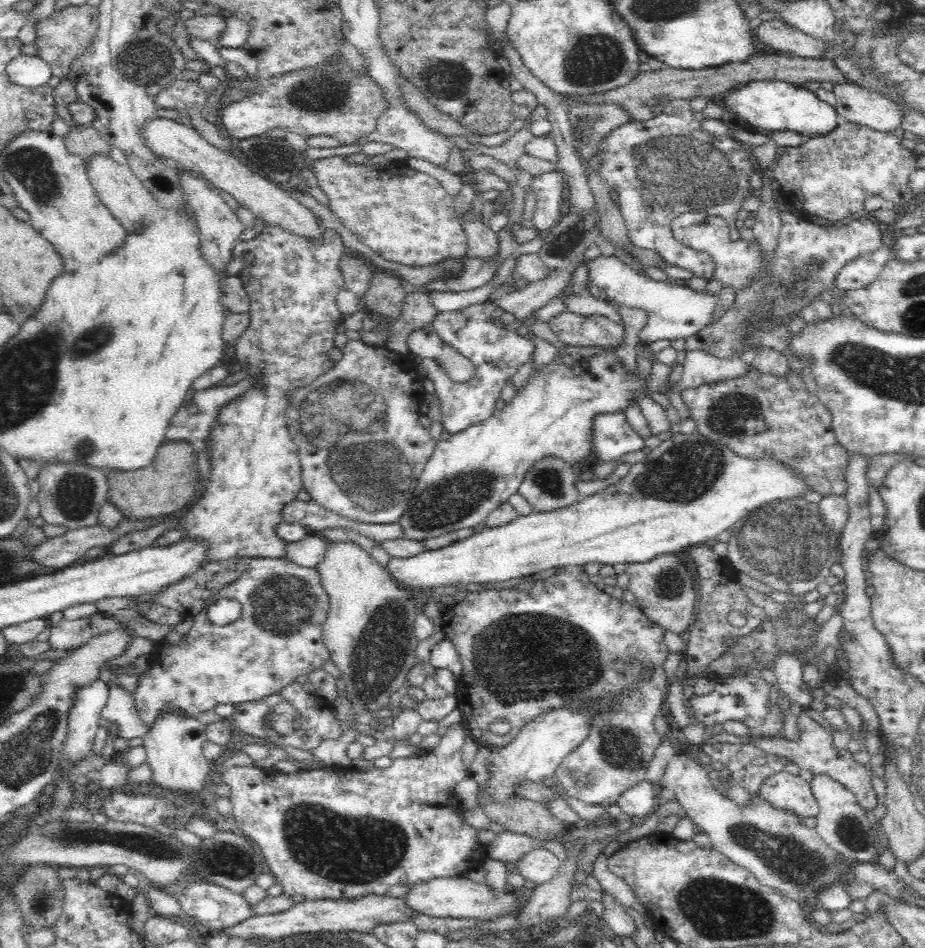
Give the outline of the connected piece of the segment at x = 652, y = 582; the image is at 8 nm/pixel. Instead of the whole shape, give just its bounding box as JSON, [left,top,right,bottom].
[623,550,696,635]

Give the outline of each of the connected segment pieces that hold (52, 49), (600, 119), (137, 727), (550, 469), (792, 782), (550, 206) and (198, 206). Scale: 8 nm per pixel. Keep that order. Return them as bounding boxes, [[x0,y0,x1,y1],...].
[[34,2,99,79],[566,102,634,176],[101,672,149,738],[518,456,582,512],[759,771,819,820],[531,168,566,234],[179,169,245,278]]

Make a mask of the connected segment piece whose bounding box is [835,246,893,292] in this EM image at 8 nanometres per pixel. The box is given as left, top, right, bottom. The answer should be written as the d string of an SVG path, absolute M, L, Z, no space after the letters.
M882 246L878 251L858 256L838 272L835 286L844 292L868 287L876 281L892 255L890 248Z

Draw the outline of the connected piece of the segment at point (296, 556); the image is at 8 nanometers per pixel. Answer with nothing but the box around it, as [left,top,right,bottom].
[285,535,327,569]

